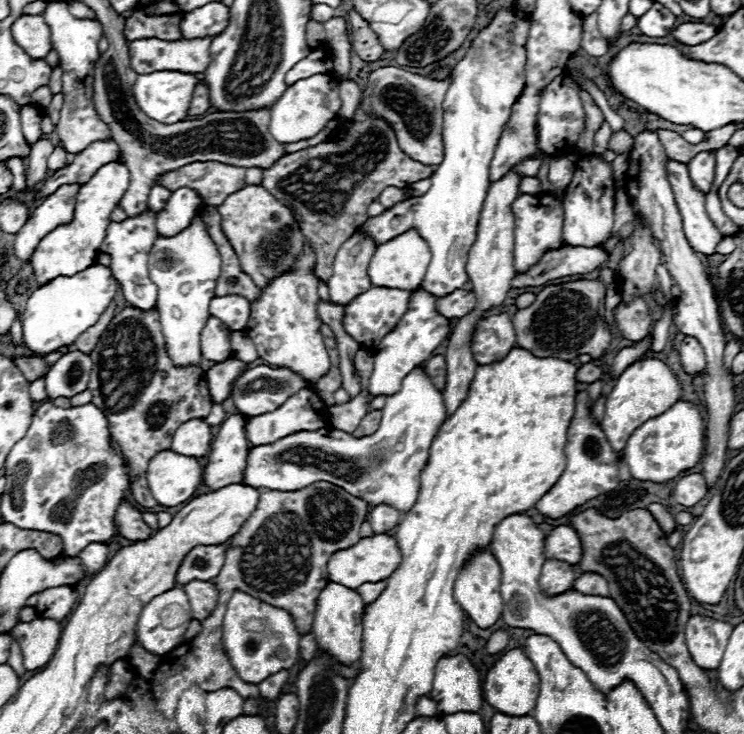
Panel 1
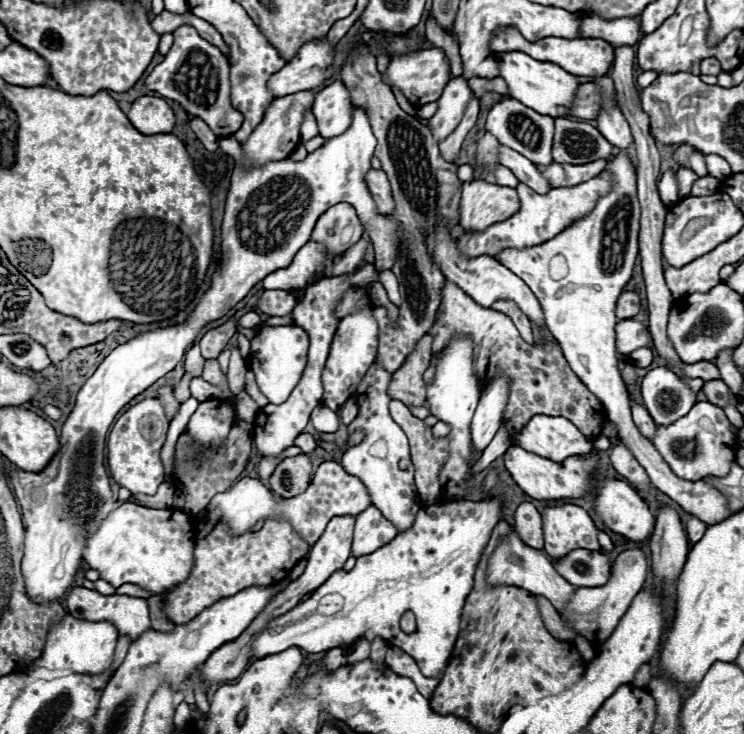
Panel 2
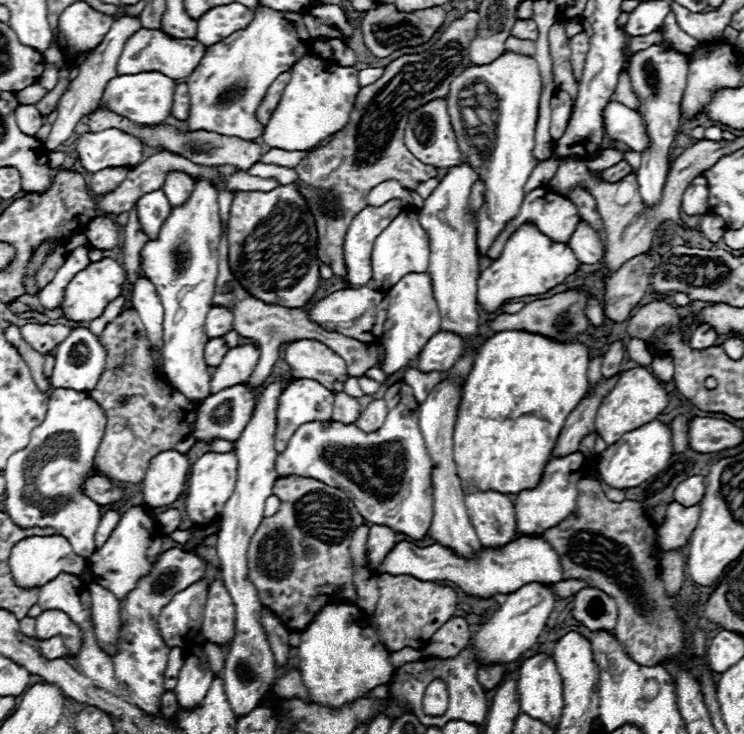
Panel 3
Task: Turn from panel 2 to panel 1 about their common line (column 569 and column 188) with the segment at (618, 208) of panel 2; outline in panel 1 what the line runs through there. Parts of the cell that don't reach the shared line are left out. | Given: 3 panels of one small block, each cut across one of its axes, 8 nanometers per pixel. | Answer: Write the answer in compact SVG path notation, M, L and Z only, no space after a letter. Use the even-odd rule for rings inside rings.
M200 216L194 218L194 222L178 232L172 238L158 238L154 242L154 248L150 250L148 256L148 270L150 270L150 278L152 282L158 286L158 302L156 302L156 310L160 312L160 324L162 324L162 332L164 332L164 340L166 340L166 350L172 358L174 364L200 364L200 332L210 316L208 312L208 304L214 298L214 286L216 280L220 276L220 254L216 244L212 242L212 238L206 232L206 226L202 222Z

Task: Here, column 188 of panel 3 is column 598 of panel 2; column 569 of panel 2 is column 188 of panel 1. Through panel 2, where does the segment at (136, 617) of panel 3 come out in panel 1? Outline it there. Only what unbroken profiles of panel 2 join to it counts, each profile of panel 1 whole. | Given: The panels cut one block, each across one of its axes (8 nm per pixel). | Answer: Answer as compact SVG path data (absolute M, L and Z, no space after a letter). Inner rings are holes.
M226 544L216 546L196 546L182 560L176 584L186 584L190 580L212 580L220 574L226 560Z

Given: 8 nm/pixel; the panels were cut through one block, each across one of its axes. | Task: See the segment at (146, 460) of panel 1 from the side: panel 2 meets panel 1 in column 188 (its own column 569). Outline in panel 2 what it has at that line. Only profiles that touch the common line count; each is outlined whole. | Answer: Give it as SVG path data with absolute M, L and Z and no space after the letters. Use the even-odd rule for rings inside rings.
M446 280L442 288L440 314L430 328L430 334L434 338L432 350L438 354L448 344L454 332L470 334L476 342L474 370L480 382L484 380L484 372L486 382L492 380L496 374L506 374L506 378L510 380L510 400L504 412L504 426L508 428L510 436L518 434L528 424L528 420L538 414L564 416L572 424L576 424L584 436L600 436L602 424L606 422L604 408L600 400L580 382L580 378L570 368L566 372L566 360L562 356L560 346L548 338L544 338L542 344L526 344L508 316L482 308L460 286Z

